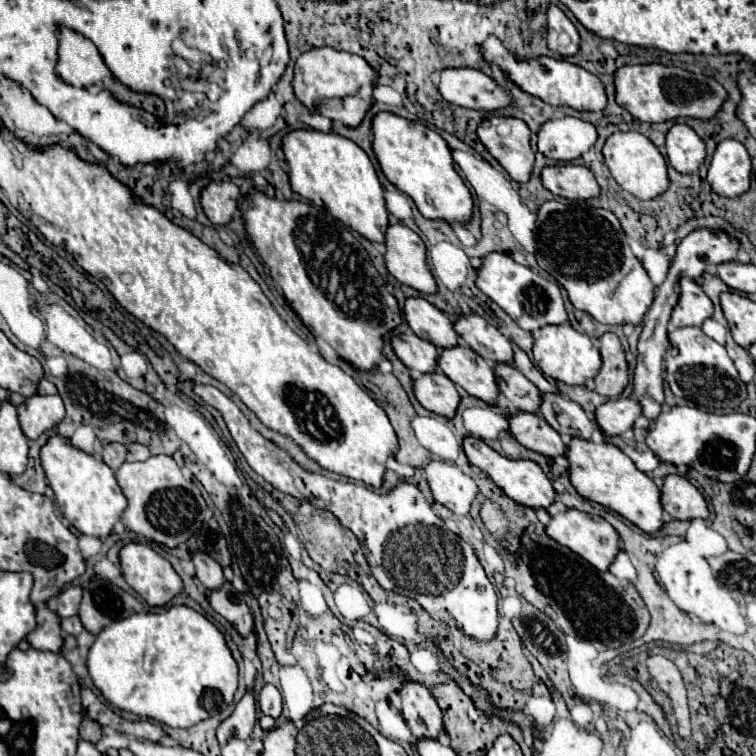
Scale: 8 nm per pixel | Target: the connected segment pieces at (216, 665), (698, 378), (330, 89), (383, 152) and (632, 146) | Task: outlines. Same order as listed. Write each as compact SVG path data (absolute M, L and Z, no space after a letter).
M172 606L164 612L134 614L100 630L86 658L88 674L102 696L116 708L140 718L152 718L170 728L190 728L226 708L238 688L238 666L224 636L202 614L188 606Z
M696 326L670 330L668 338L670 338L670 350L664 356L666 382L670 384L674 396L686 398L696 406L712 412L736 408L746 398L746 384L740 380L738 370L734 368L734 362L730 360L722 344L708 338Z
M328 46L314 48L296 60L296 70L294 70L296 98L310 112L318 112L350 128L362 124L368 108L372 106L372 90L376 82L378 74L368 66L368 62L362 56L340 52Z
M380 112L374 118L372 132L374 154L380 162L382 172L400 192L408 194L414 200L424 218L460 224L466 224L472 218L472 194L454 170L452 150L438 132L430 130L422 122L410 122L392 112Z
M614 132L606 138L604 148L604 162L612 172L612 178L632 196L638 200L652 200L668 188L668 174L666 174L666 160L658 152L658 148L640 132Z

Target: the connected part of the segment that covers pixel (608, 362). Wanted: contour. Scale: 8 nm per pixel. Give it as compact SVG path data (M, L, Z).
M606 332L600 340L600 354L602 354L602 368L596 382L596 392L608 398L616 398L628 384L628 364L624 360L624 348L616 334Z

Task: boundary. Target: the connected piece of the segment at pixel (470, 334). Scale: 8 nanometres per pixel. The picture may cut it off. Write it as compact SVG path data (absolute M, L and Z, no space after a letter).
M478 314L460 316L454 326L460 338L484 360L490 360L494 364L514 364L512 342Z

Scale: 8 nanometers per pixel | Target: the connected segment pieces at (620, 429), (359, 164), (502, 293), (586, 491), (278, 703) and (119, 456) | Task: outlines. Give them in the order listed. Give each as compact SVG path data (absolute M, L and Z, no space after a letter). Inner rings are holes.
M616 398L596 408L596 422L606 434L618 436L630 430L640 414L642 406L636 398Z
M294 130L284 138L282 150L288 160L294 192L310 200L314 206L326 208L328 214L366 240L384 244L384 234L390 226L384 188L376 176L374 164L360 146L336 132L322 134L316 130Z
M502 252L488 254L488 258L484 258L482 262L484 262L484 266L478 270L476 286L488 298L492 298L522 330L534 332L548 324L568 322L566 310L564 310L564 300L562 300L562 294L560 294L560 288L556 282L542 278L540 274L532 272L528 266L514 262L508 254L502 254Z
M572 438L572 444L566 452L570 462L570 480L576 492L604 508L610 508L636 524L642 532L654 534L664 526L664 510L660 504L660 488L652 482L650 476L640 472L634 462L618 448L606 442L588 442L582 438Z
M264 684L260 694L258 694L258 704L260 704L262 714L278 718L282 712L282 698L280 698L278 688L272 684Z
M108 444L102 452L102 460L112 468L118 470L126 460L126 446L124 444Z

